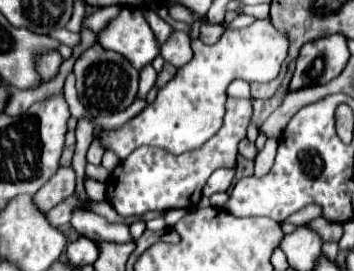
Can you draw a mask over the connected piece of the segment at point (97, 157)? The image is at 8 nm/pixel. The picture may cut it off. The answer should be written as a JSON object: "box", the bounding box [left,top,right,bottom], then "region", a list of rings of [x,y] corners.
{"box":[87,134,105,164],"region":[[[93,134],[93,142],[91,142],[89,150],[87,150],[87,162],[91,162],[91,164],[101,164],[103,152],[105,152],[105,148],[103,148],[103,144],[101,144],[101,138],[99,138],[97,134]]]}

